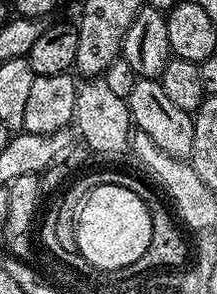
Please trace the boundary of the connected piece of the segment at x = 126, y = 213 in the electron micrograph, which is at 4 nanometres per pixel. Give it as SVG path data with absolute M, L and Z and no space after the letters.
M101 182L94 186L90 192L87 192L78 209L76 227L73 229L72 240L78 243L76 252L81 255L92 266L101 272L109 274L118 274L123 270L130 270L137 265L141 255L148 248L152 239L152 214L139 194L133 193L132 190L116 184L107 184Z

